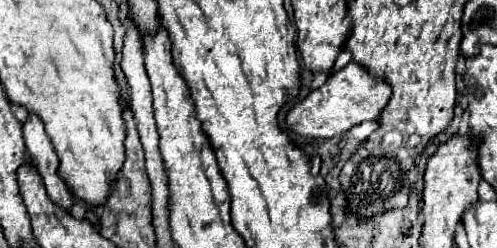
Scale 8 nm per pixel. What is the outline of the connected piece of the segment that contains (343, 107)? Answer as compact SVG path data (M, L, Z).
M349 62L345 68L333 72L321 88L309 92L305 100L295 104L287 112L285 122L295 134L305 138L339 136L365 120L375 120L389 102L389 94L391 90L385 86L385 82L369 78L369 74L365 74L365 70L357 66L357 62Z

